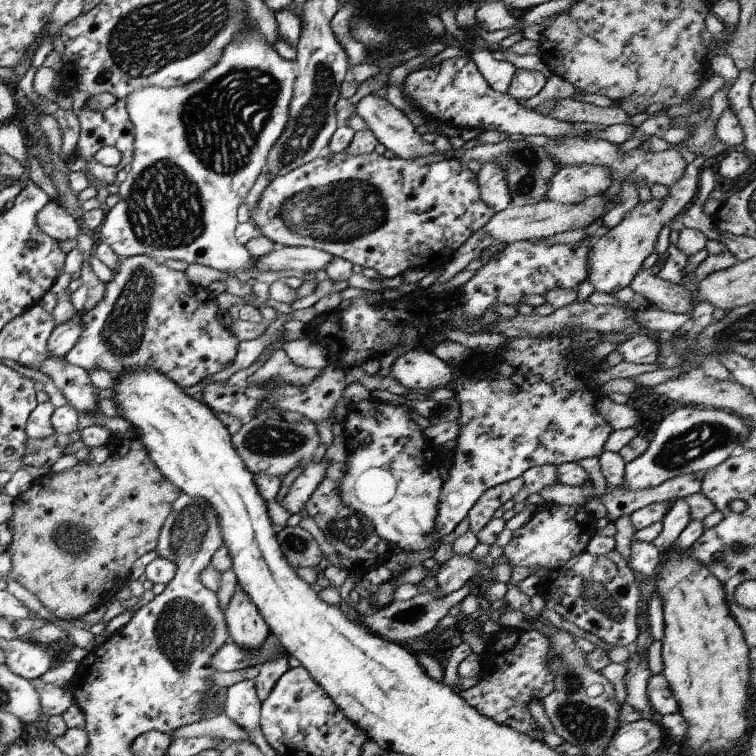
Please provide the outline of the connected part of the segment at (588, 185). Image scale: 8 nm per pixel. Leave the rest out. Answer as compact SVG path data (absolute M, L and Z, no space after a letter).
M565 165L550 178L543 199L563 204L580 200L606 190L612 180L610 170L601 165Z

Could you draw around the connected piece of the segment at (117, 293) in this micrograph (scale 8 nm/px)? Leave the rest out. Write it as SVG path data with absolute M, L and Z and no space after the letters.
M137 255L119 261L119 267L114 270L113 279L104 284L104 297L93 308L81 314L81 334L77 342L71 347L71 350L63 357L69 364L85 370L89 368L101 368L101 370L106 370L111 376L119 376L121 373L128 373L129 371L148 366L158 370L158 373L164 374L170 381L177 383L181 388L187 388L187 386L195 387L195 384L203 380L203 378L207 378L207 376L211 376L211 374L224 369L236 357L238 340L226 327L219 324L215 319L218 306L213 293L210 293L207 289L189 284L183 271L169 269L158 260L150 259L148 256Z

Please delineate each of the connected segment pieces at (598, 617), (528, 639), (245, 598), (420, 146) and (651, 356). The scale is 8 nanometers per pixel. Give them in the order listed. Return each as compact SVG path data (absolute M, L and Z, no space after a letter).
M583 551L581 555L571 557L563 566L550 569L546 577L540 579L537 594L544 598L545 608L554 610L564 621L573 623L586 633L591 633L607 645L633 645L637 636L635 620L638 615L640 593L631 569L617 551L609 551L605 555L592 555Z
M499 628L485 643L483 671L479 681L464 691L457 690L457 694L481 716L543 742L543 732L529 715L527 704L532 698L540 702L553 690L553 676L544 662L547 651L547 639L540 632L533 629Z
M235 588L224 610L228 640L237 646L258 649L265 640L269 627L259 614L257 607L251 602L249 595L241 589Z
M369 93L355 104L355 113L386 149L399 158L418 159L436 155L431 143L421 140L411 122L386 99Z
M636 333L635 336L623 343L613 345L625 362L633 364L651 364L658 358L658 342L645 333Z

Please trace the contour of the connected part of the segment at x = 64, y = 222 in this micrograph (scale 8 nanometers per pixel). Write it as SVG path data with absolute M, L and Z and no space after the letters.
M47 201L36 214L35 224L53 240L66 243L76 238L79 231L75 220L55 201Z

